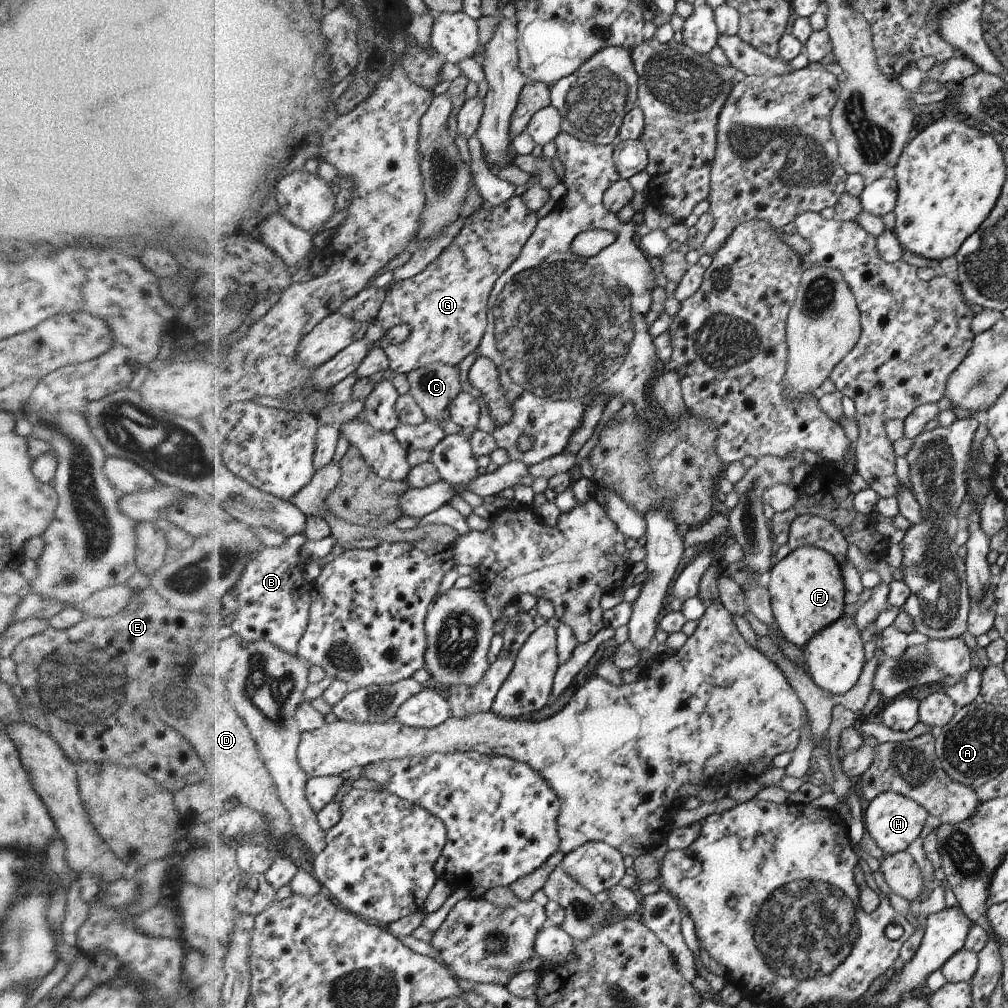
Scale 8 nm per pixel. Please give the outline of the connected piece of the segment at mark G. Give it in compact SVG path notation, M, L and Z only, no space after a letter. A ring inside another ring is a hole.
M521 196L510 197L492 208L484 204L472 216L468 214L456 240L440 258L418 276L408 278L389 290L378 323L386 331L398 324L411 326L411 335L401 344L390 342L388 336L380 340L390 356L391 370L395 374L412 373L434 363L459 366L475 352L492 322L487 317L487 302L494 283L520 256L538 220Z

